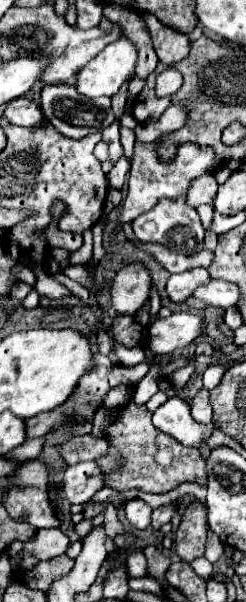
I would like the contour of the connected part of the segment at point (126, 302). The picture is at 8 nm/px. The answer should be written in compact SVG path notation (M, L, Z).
M142 262L126 264L112 284L112 306L120 314L132 316L148 300L152 290L152 272Z

